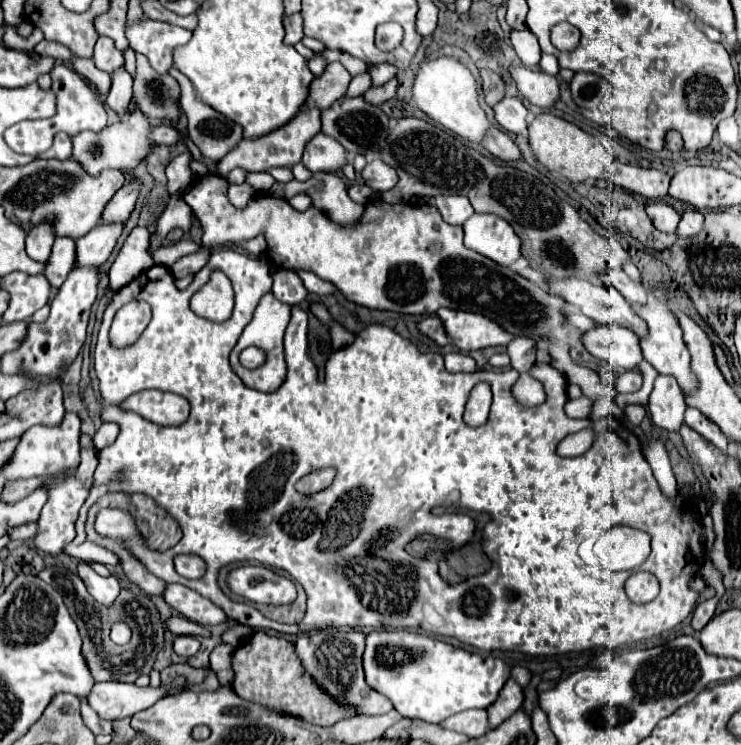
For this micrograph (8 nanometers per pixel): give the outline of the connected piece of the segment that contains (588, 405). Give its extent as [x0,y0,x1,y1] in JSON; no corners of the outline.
[566,397,594,419]

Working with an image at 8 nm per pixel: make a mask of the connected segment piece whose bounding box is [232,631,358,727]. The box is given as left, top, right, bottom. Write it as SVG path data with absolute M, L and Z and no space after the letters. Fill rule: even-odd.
M256 631L246 643L242 643L236 649L234 671L236 671L236 677L234 677L232 689L242 699L258 701L270 709L286 711L288 715L308 719L310 723L316 723L322 727L332 727L334 723L342 719L350 719L358 715L356 707L350 707L332 699L332 695L328 695L318 683L314 683L310 673L302 667L302 661L296 653L294 643L280 637L272 637L266 631Z

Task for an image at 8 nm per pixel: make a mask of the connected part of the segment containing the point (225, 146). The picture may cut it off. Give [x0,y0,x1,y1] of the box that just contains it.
[169,67,244,161]

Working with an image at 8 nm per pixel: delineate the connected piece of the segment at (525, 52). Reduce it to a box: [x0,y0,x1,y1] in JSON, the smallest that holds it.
[510,29,542,67]

